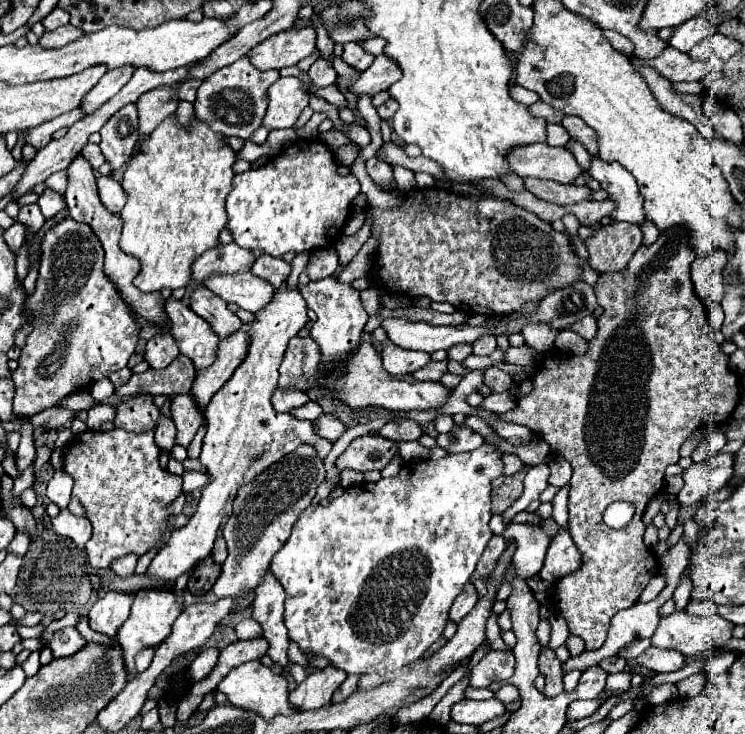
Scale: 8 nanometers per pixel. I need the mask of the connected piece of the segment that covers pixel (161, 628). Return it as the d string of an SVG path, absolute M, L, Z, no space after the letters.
M152 588L152 590L136 592L130 616L118 630L118 644L120 644L120 648L124 652L124 660L126 660L130 678L138 674L138 670L134 665L136 652L142 650L142 648L148 648L148 646L162 644L170 636L172 624L178 618L178 614L182 612L182 608L184 606L178 602L178 596L172 590L156 590L156 588Z

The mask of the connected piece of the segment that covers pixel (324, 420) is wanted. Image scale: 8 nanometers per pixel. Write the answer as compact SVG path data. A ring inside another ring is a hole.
M332 414L320 416L318 420L314 420L314 426L318 426L316 434L326 438L326 440L330 440L330 442L336 442L346 432L346 426Z

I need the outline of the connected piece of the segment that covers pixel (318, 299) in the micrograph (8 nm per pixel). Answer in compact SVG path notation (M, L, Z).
M328 276L324 280L310 282L308 286L300 288L300 292L308 302L308 308L312 308L318 316L318 320L310 330L310 336L320 346L320 354L322 354L320 368L324 372L334 372L334 376L326 376L330 378L330 382L334 382L334 378L340 378L344 374L350 356L360 346L360 334L364 330L364 324L368 322L368 314L360 300L360 290L356 290L348 282L340 282L336 276Z

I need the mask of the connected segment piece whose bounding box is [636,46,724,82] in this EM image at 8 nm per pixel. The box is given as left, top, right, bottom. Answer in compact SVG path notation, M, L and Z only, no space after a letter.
M668 46L666 52L654 60L636 60L636 64L650 64L662 76L682 82L682 80L704 80L712 74L712 78L724 76L724 60L710 58L710 60L694 60L688 54Z

